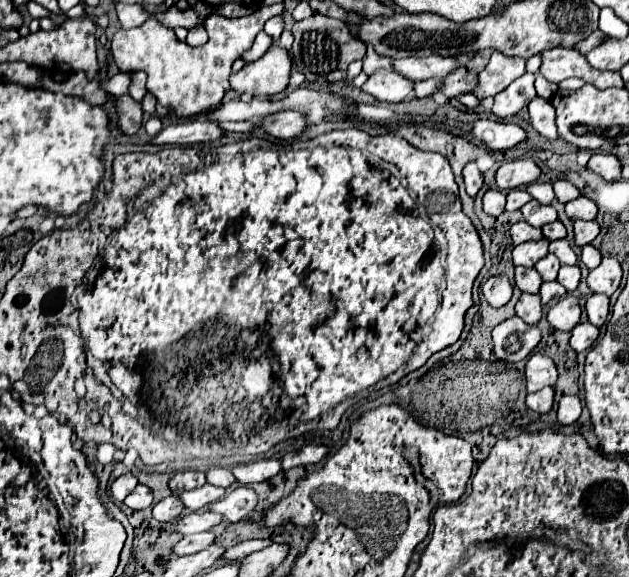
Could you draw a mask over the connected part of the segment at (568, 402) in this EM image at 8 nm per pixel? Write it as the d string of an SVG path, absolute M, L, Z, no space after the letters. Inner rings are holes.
M570 395L562 397L558 401L558 423L572 425L580 417L580 411L582 411L582 405L578 397L570 397Z

